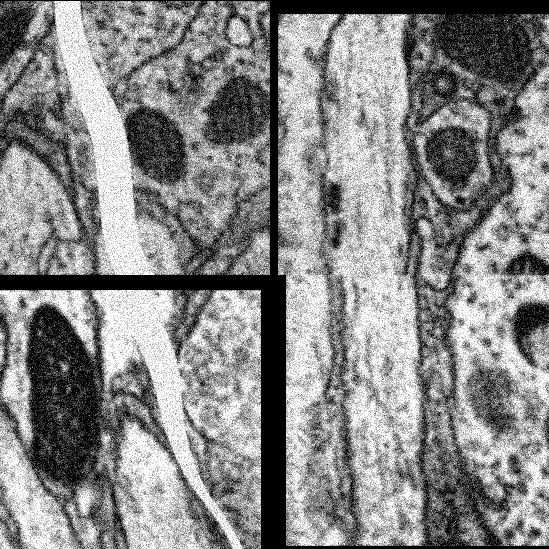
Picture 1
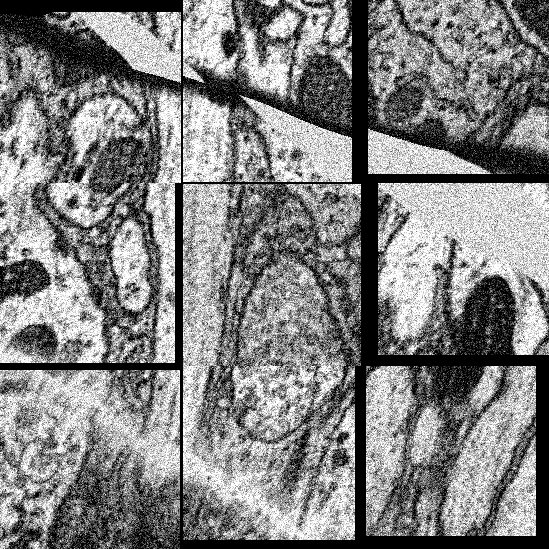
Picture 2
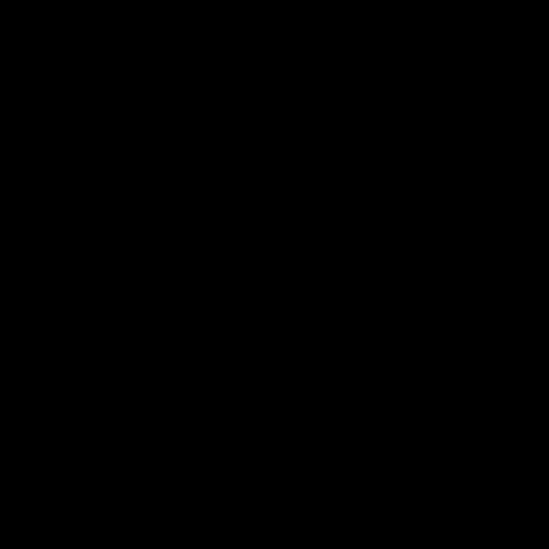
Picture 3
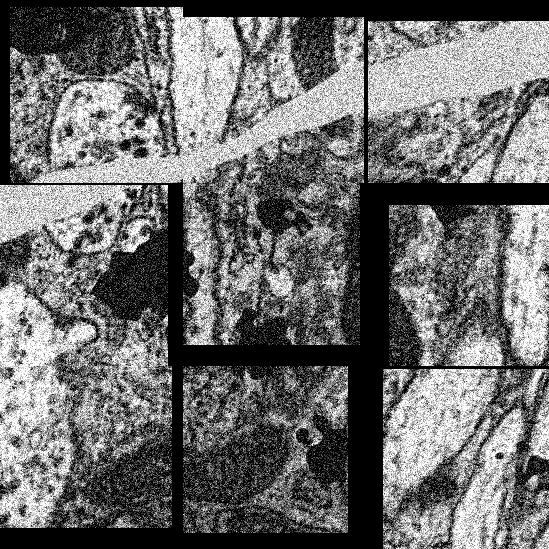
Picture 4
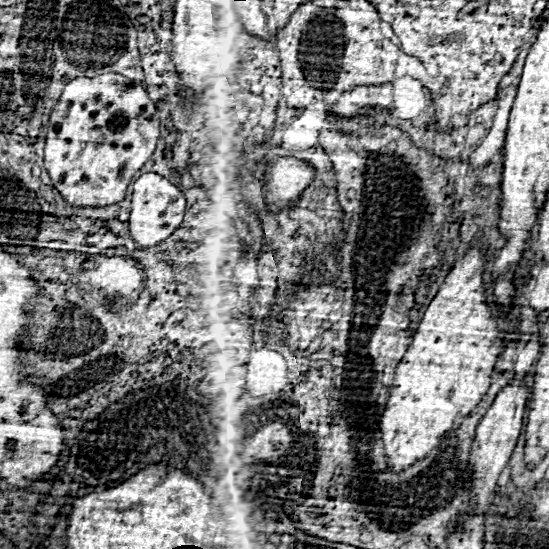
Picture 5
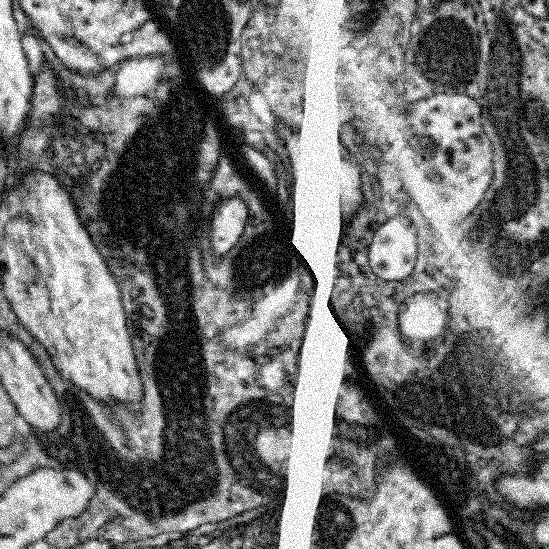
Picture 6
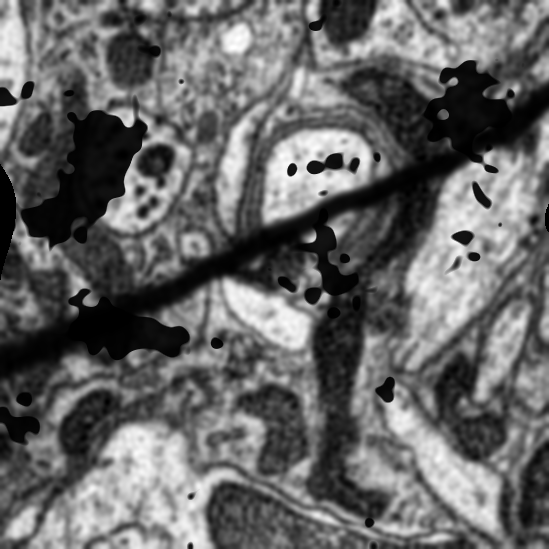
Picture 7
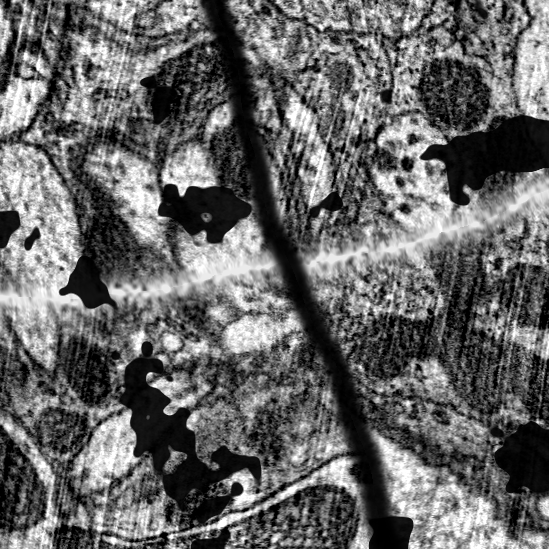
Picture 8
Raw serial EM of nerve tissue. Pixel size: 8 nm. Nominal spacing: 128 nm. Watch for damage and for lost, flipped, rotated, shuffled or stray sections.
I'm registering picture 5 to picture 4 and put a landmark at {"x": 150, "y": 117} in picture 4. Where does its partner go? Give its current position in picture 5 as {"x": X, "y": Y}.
{"x": 142, "y": 101}

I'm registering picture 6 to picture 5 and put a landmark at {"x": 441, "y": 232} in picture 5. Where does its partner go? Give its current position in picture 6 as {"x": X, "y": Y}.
{"x": 110, "y": 208}

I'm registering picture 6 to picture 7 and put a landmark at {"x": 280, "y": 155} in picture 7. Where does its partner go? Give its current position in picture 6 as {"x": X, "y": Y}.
{"x": 266, "y": 161}

